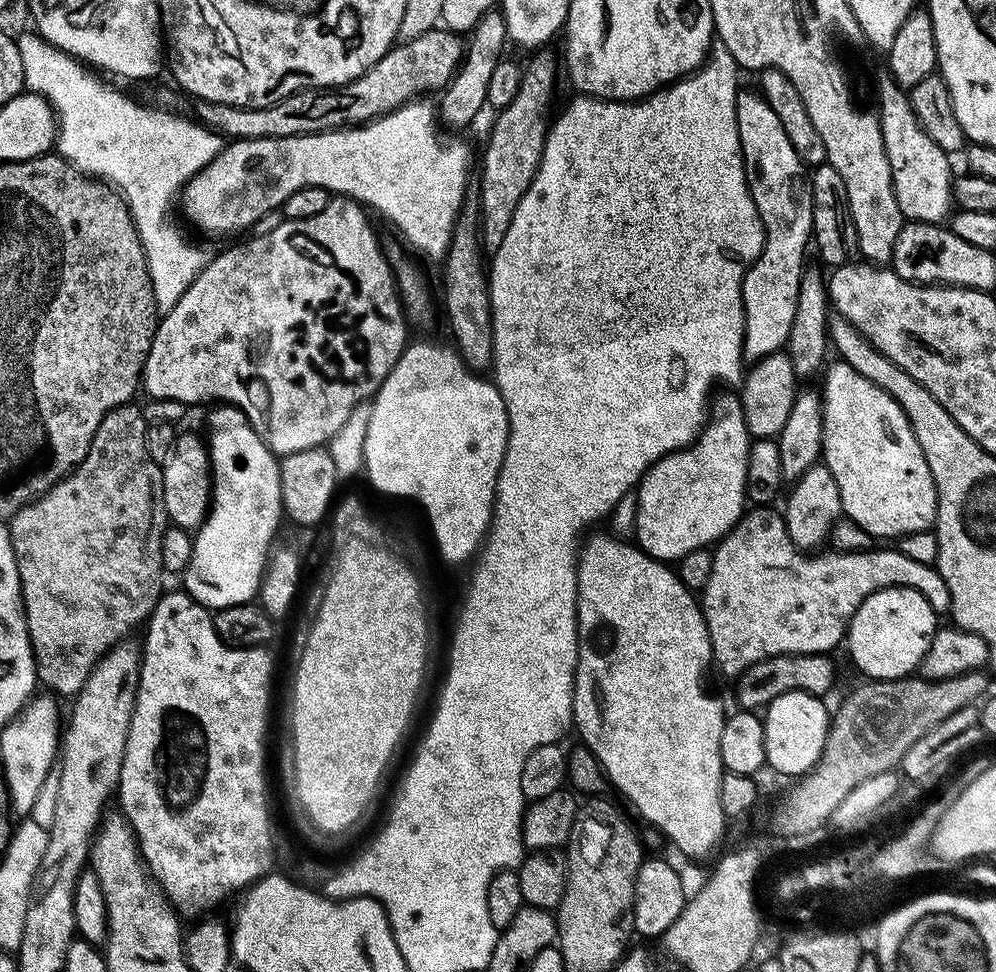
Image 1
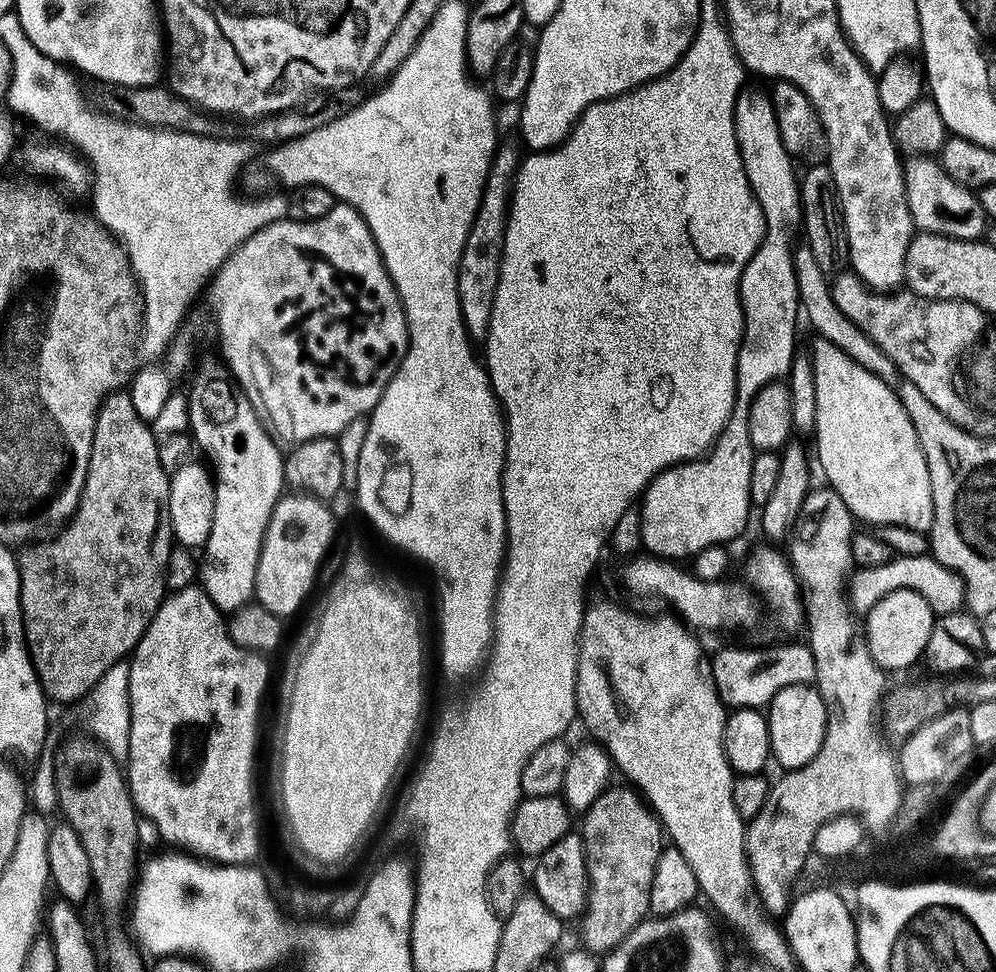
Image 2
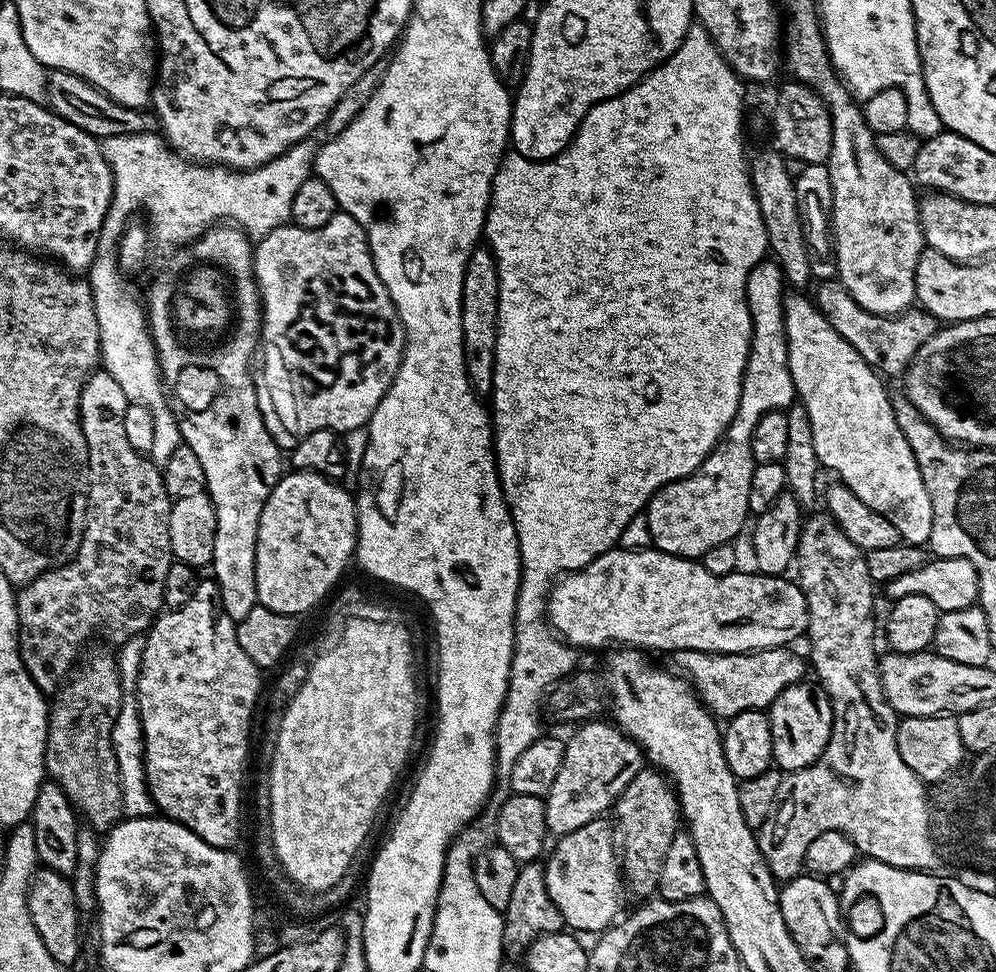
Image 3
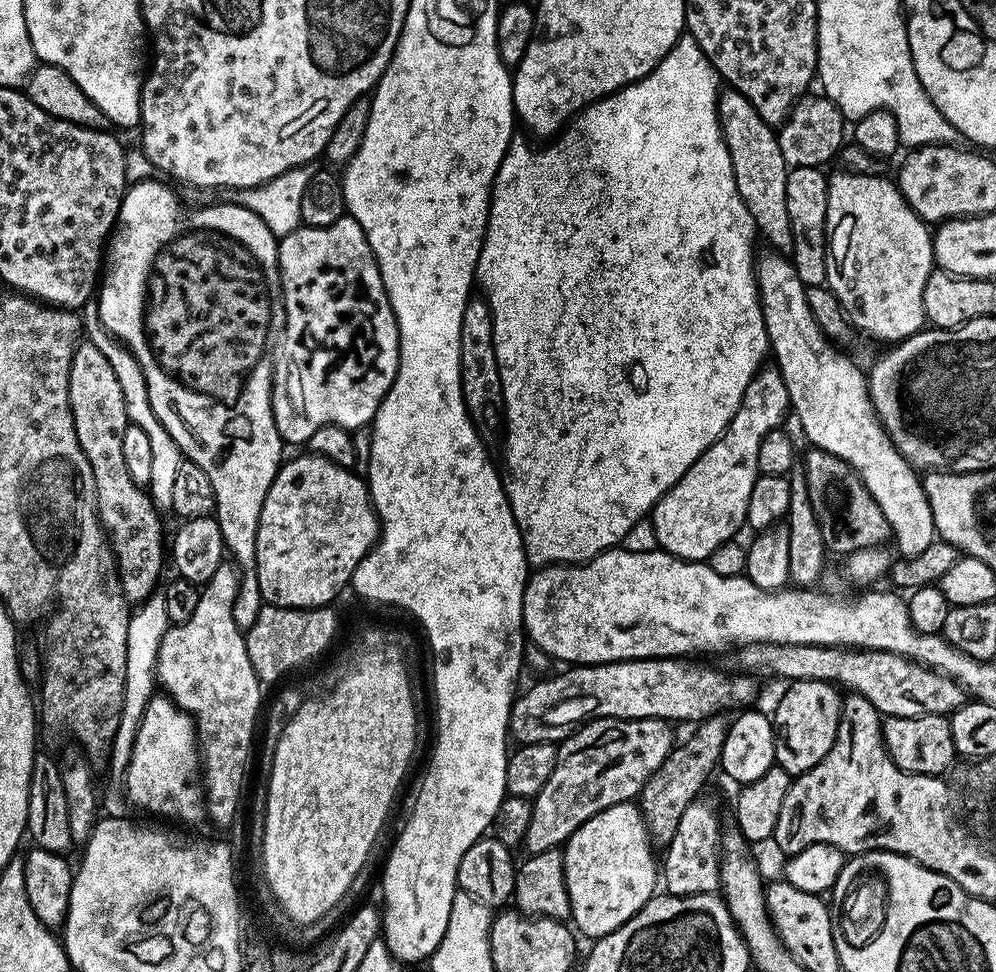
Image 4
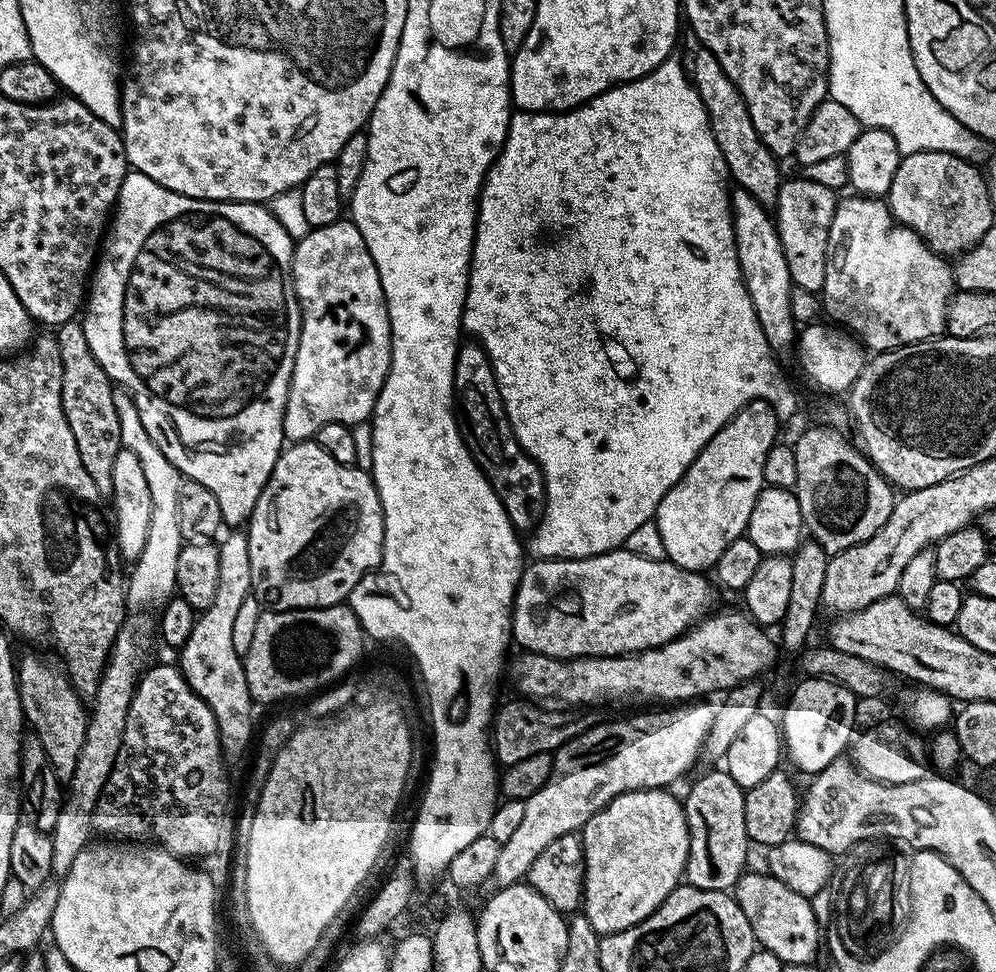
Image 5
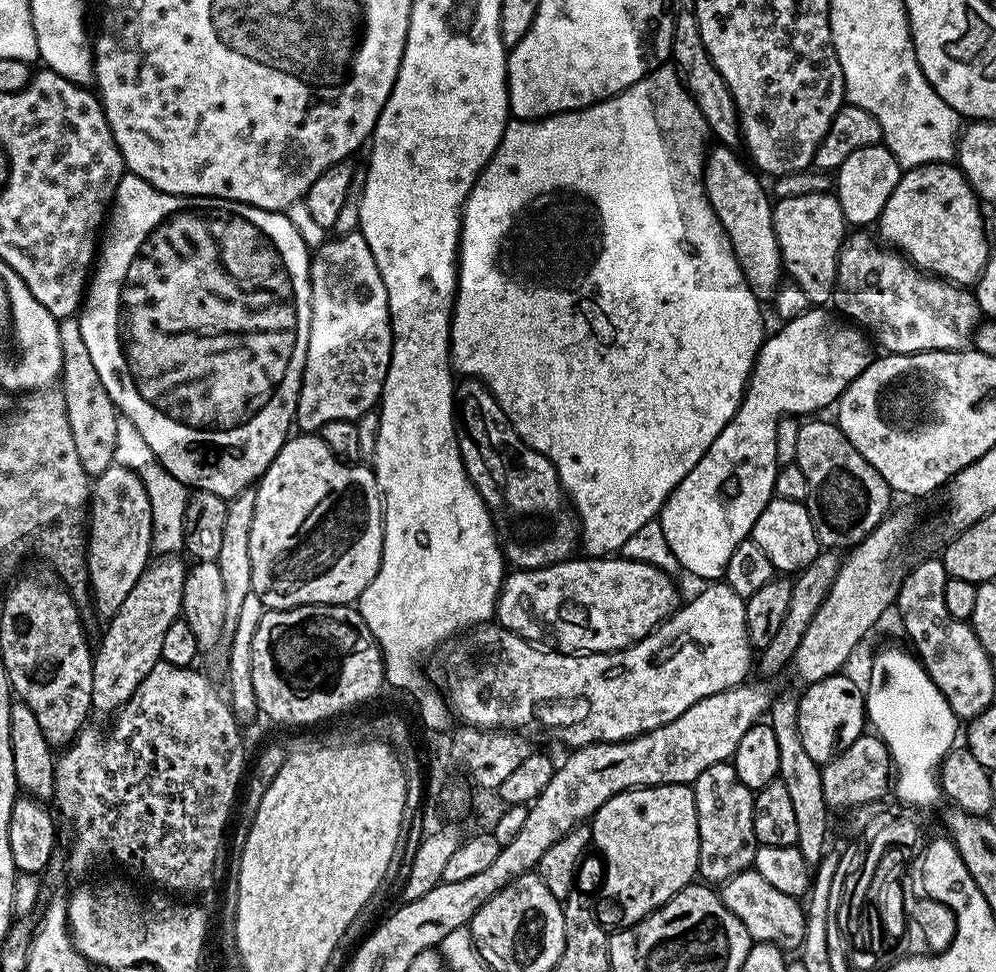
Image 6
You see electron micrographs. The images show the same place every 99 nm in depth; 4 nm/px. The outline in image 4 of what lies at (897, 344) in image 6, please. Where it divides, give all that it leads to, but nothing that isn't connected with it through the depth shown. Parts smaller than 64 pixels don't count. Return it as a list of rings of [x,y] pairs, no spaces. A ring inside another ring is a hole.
[[[839,171],[828,176],[825,216],[828,238],[826,286],[838,298],[853,329],[861,328],[866,335],[876,340],[902,341],[921,331],[926,324],[924,291],[936,264],[936,255],[932,252],[933,233],[929,225],[908,205],[893,181],[891,184],[883,180],[880,174],[865,176],[863,172]]]

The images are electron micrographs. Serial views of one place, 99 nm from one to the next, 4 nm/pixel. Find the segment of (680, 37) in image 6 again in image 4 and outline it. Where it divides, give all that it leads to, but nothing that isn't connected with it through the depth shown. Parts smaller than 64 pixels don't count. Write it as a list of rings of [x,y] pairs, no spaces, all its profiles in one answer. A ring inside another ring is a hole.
[[[725,87],[716,101],[716,109],[734,170],[734,182],[746,210],[750,210],[752,221],[756,223],[757,233],[763,239],[765,236],[775,251],[791,253],[794,230],[786,206],[786,178],[790,169],[776,141],[777,129],[764,121],[762,114],[750,106],[737,88]]]

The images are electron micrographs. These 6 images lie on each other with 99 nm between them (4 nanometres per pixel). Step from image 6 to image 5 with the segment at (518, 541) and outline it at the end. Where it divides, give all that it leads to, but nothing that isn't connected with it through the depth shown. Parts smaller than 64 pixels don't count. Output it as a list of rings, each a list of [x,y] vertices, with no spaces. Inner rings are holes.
[[[464,342],[457,348],[452,394],[460,437],[490,482],[494,494],[498,494],[510,522],[517,530],[535,529],[544,515],[544,475],[516,441],[516,433],[504,409],[496,371],[492,369],[492,360],[483,344]]]

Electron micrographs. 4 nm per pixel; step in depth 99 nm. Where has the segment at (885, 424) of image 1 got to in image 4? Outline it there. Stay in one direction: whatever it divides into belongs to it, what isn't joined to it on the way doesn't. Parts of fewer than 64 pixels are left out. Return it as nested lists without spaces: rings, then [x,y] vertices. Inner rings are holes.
[[[767,251],[755,257],[760,309],[766,322],[771,355],[776,355],[775,367],[786,382],[791,411],[800,419],[807,443],[842,458],[859,474],[874,502],[882,506],[882,514],[886,514],[894,540],[896,536],[901,557],[922,554],[937,535],[930,502],[917,469],[893,446],[876,417],[865,369],[847,360],[836,349],[839,347],[830,343],[814,320],[814,314],[810,314],[808,288],[802,278],[798,278],[791,259],[785,253]]]

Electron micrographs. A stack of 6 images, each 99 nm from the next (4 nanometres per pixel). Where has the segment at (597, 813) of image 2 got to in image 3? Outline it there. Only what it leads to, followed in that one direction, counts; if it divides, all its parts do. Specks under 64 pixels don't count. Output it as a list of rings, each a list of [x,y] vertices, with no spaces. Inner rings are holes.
[[[645,766],[640,769],[634,778],[630,778],[630,786],[622,790],[622,794],[616,799],[614,813],[616,812],[616,824],[614,820],[614,832],[618,837],[619,847],[622,849],[622,872],[626,877],[626,888],[639,898],[648,898],[657,891],[662,874],[662,862],[666,858],[666,850],[670,850],[670,842],[674,842],[677,832],[682,828],[680,815],[680,802],[676,798],[675,787],[670,783],[663,772]]]

